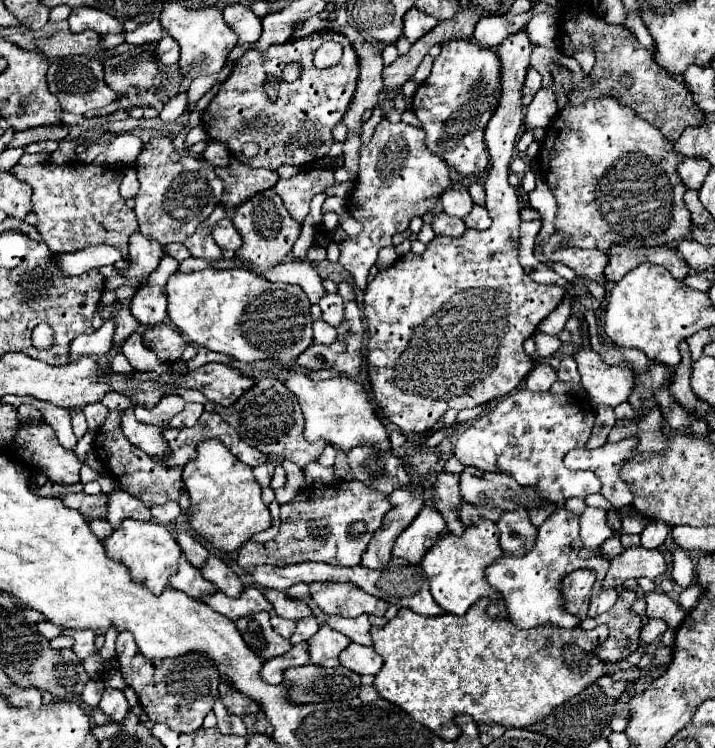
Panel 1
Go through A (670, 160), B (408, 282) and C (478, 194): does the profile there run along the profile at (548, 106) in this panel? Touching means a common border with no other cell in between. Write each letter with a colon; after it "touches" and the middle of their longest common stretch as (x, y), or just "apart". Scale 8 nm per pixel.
A: touches (551, 118)
B: touches (523, 119)
C: apart

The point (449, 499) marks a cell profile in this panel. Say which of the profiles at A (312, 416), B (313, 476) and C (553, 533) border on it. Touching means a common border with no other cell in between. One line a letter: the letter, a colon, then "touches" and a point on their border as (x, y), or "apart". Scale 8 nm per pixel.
A: apart
B: apart
C: apart

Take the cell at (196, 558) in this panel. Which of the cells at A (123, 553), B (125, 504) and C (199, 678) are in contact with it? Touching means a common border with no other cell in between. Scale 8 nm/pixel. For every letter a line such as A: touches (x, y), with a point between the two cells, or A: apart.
A: touches (178, 543)
B: apart
C: apart

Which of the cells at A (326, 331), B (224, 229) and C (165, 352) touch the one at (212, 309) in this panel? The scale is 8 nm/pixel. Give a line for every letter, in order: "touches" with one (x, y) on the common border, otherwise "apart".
A: touches (312, 330)
B: apart
C: touches (179, 331)

